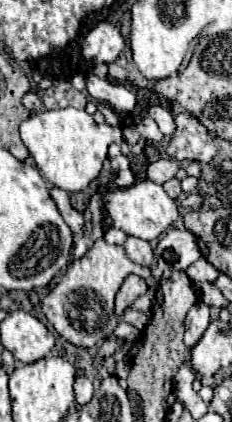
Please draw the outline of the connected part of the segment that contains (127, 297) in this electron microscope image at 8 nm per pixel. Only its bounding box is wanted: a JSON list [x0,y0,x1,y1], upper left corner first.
[115,274,149,314]

